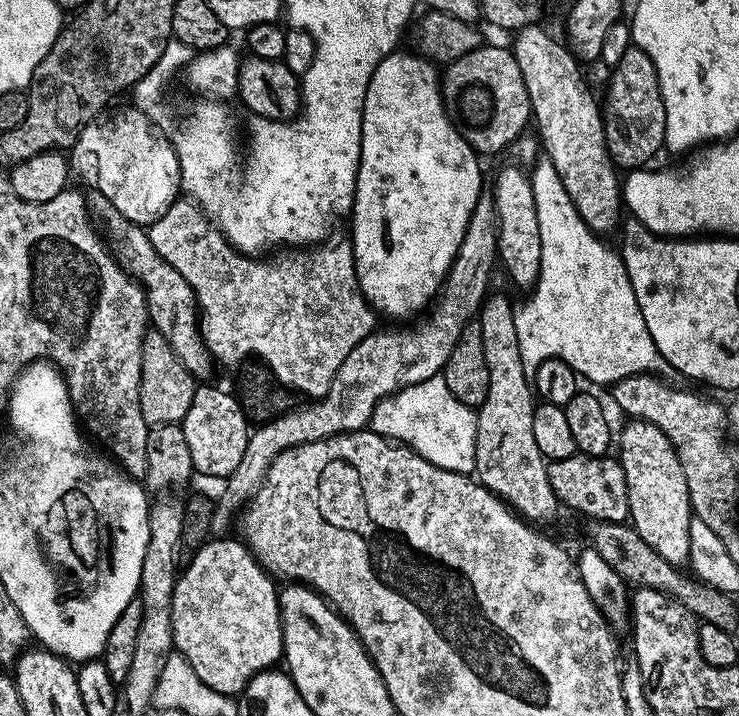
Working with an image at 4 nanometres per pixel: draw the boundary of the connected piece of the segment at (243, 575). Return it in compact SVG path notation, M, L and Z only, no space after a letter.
M212 538L191 553L192 561L183 565L176 577L172 599L172 642L175 651L194 666L194 674L218 690L236 698L257 672L281 663L284 654L284 626L280 623L278 584L252 555L247 543L228 538Z

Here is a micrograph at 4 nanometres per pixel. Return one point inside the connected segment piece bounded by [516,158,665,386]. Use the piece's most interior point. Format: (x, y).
(582, 311)

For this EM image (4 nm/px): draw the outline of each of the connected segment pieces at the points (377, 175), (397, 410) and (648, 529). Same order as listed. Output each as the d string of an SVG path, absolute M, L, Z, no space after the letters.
M397 50L390 53L374 70L370 78L370 86L366 90L364 99L364 113L362 114L362 142L360 143L360 165L356 175L356 193L352 199L352 211L350 221L352 220L352 253L356 259L356 273L362 294L372 305L373 309L381 317L393 316L393 321L404 322L407 316L416 316L425 311L431 305L434 297L444 287L444 280L448 277L450 266L458 254L458 246L462 246L462 238L468 231L468 223L472 217L472 211L476 208L482 195L484 180L480 177L481 157L475 150L468 145L466 138L456 129L456 125L448 118L444 111L444 98L442 95L442 80L438 75L438 68L431 59L417 54L415 51L403 52Z
M443 375L406 386L378 402L370 428L387 440L411 448L442 470L465 474L476 471L476 412L450 394L450 386L446 386Z
M631 419L618 434L618 459L626 476L629 519L648 546L671 565L685 567L691 556L689 526L694 519L689 486L672 440L653 423Z

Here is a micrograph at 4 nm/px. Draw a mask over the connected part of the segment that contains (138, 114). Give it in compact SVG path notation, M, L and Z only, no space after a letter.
M131 103L124 104L121 108L109 106L104 111L99 112L94 119L82 130L82 134L72 143L70 149L70 168L73 173L76 172L95 190L99 195L106 198L106 202L110 202L110 206L114 206L114 210L118 210L118 214L122 214L122 218L126 218L131 224L147 226L158 222L158 218L162 218L162 214L166 214L166 210L170 210L170 206L178 199L182 192L180 182L180 165L176 163L176 148L173 146L171 139L167 135L164 136L158 129L152 125L153 117L149 113L144 112L141 108L133 106Z

